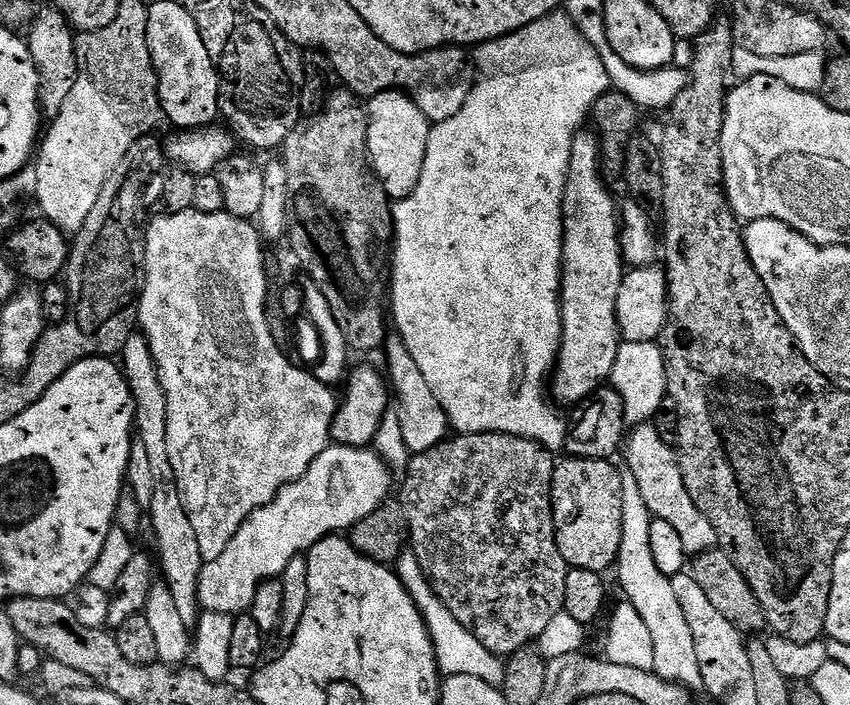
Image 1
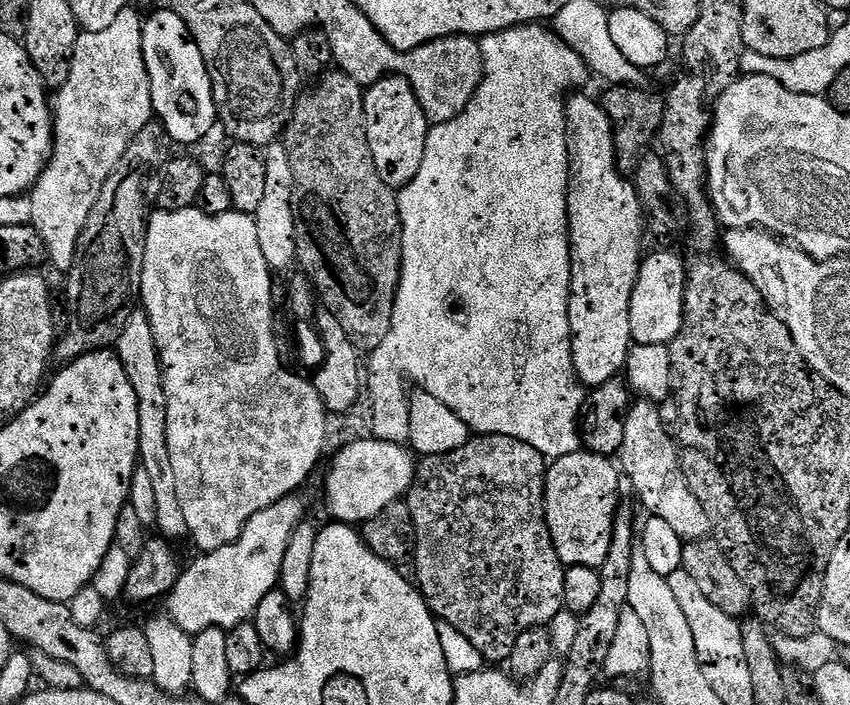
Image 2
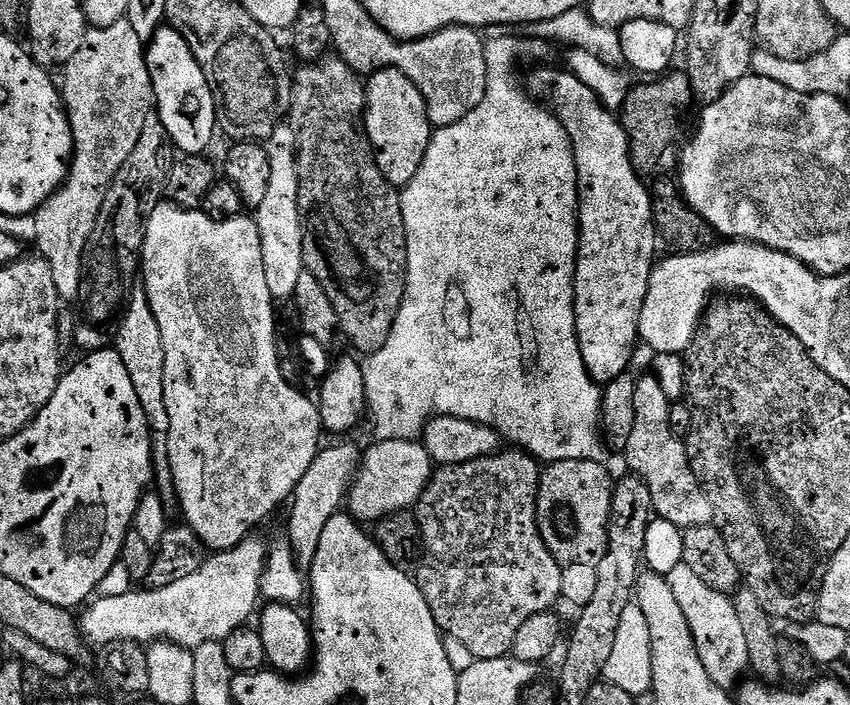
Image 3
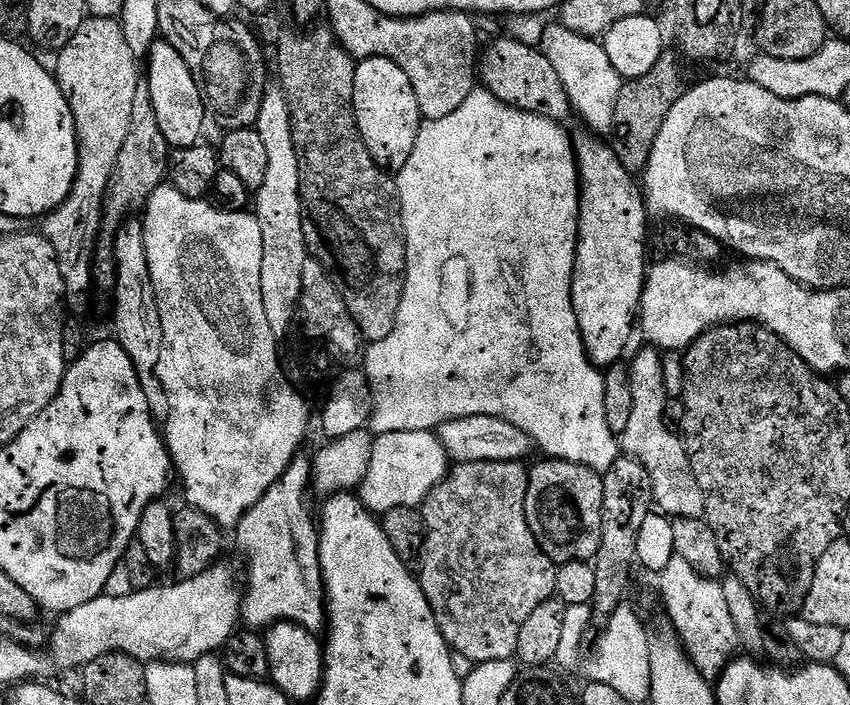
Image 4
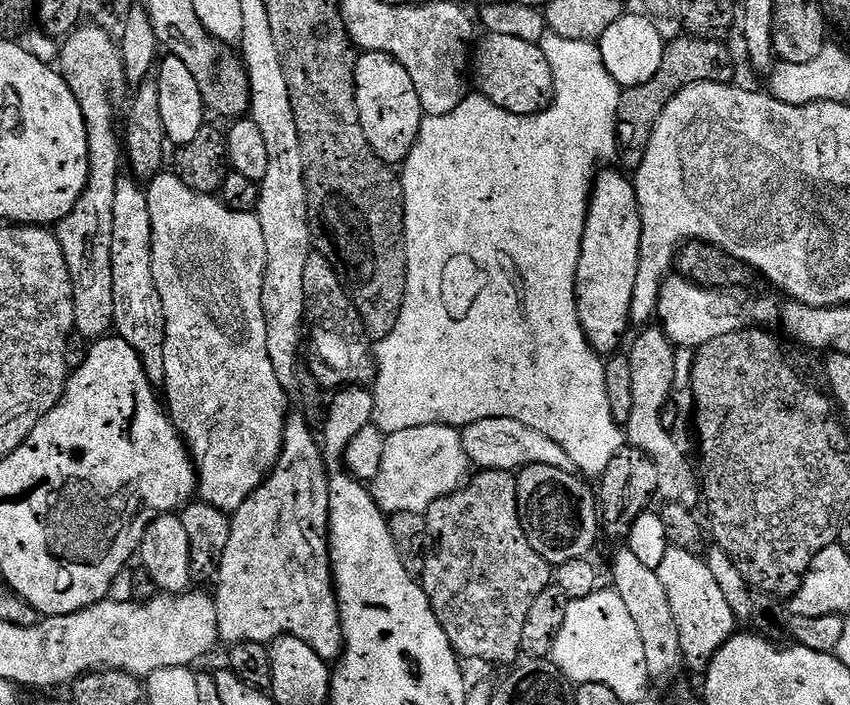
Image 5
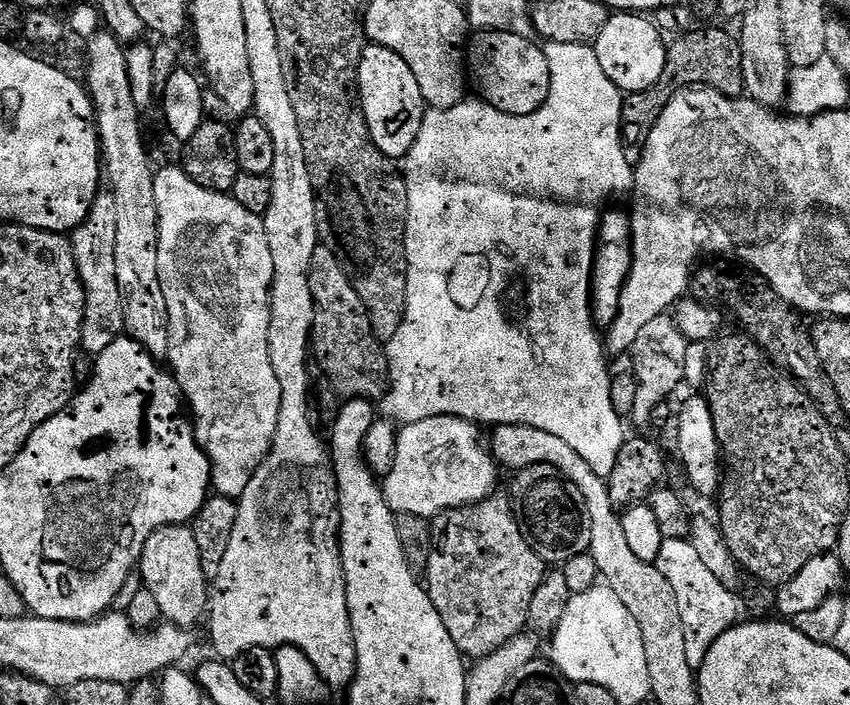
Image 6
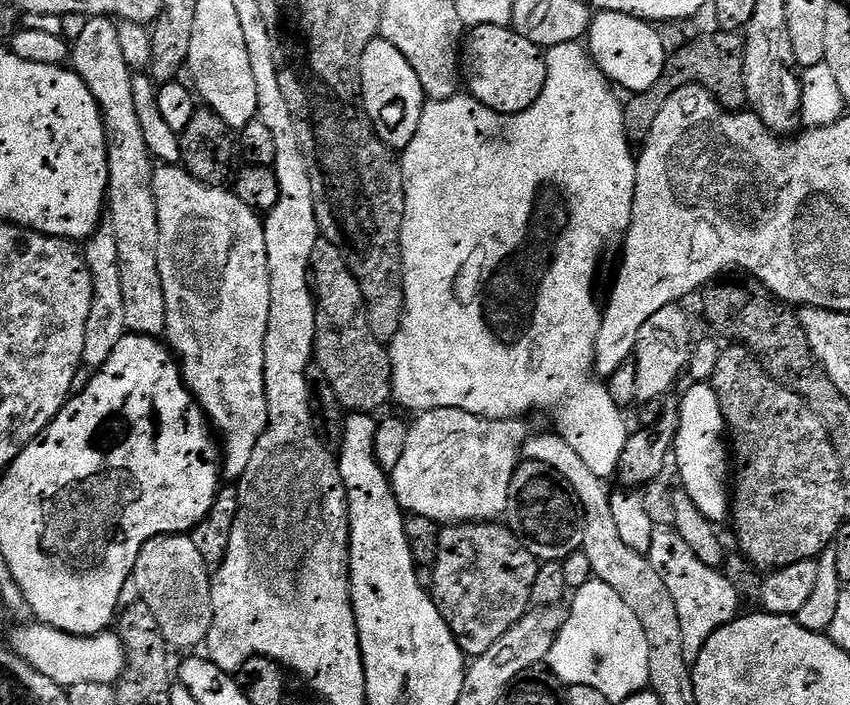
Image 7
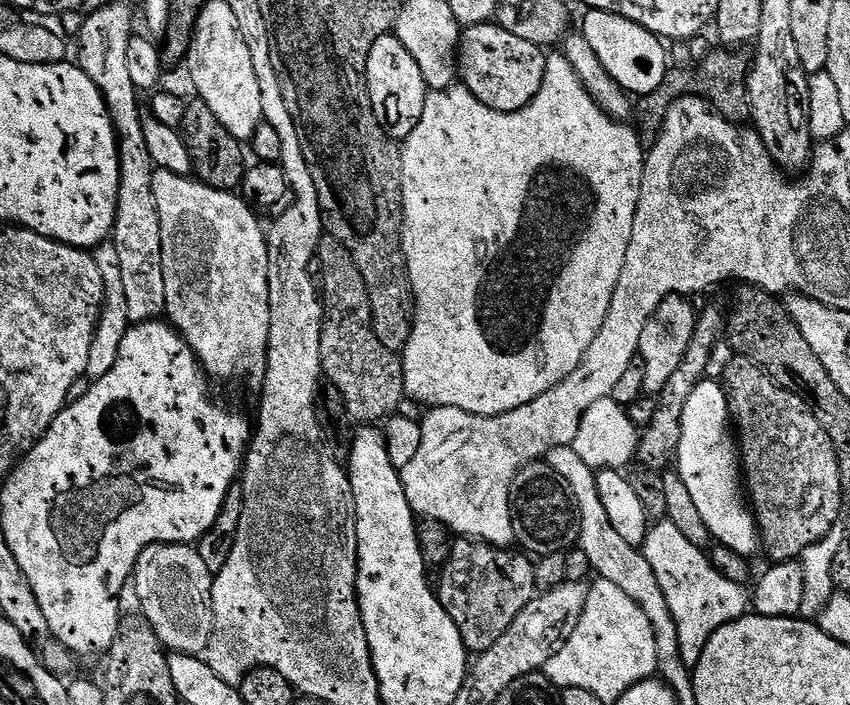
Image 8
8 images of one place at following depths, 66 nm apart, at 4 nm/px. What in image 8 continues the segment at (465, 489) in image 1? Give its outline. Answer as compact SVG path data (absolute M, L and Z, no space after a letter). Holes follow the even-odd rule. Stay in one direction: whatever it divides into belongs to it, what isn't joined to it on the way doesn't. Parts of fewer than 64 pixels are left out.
M460 538L453 543L450 558L439 573L438 595L440 605L450 614L454 626L458 626L458 634L462 634L462 642L469 653L490 650L490 646L510 630L510 622L526 610L538 592L535 568L535 563L520 550L496 548L471 538Z

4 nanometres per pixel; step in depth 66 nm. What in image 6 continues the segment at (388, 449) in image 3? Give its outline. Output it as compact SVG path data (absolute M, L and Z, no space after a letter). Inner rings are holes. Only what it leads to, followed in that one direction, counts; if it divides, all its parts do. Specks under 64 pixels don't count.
M439 416L422 418L422 422L403 425L396 433L396 453L390 474L383 477L384 497L393 512L397 514L418 514L429 518L451 508L465 508L467 504L477 504L497 491L496 472L498 465L492 453L480 441L481 429L471 420Z

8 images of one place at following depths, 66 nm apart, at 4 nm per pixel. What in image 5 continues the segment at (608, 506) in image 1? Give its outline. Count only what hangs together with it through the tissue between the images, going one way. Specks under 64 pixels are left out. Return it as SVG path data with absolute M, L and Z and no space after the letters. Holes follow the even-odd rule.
M531 464L521 468L516 476L518 486L518 514L530 546L546 558L550 565L582 560L602 536L602 517L598 496L587 479L576 472L558 470L545 464Z

